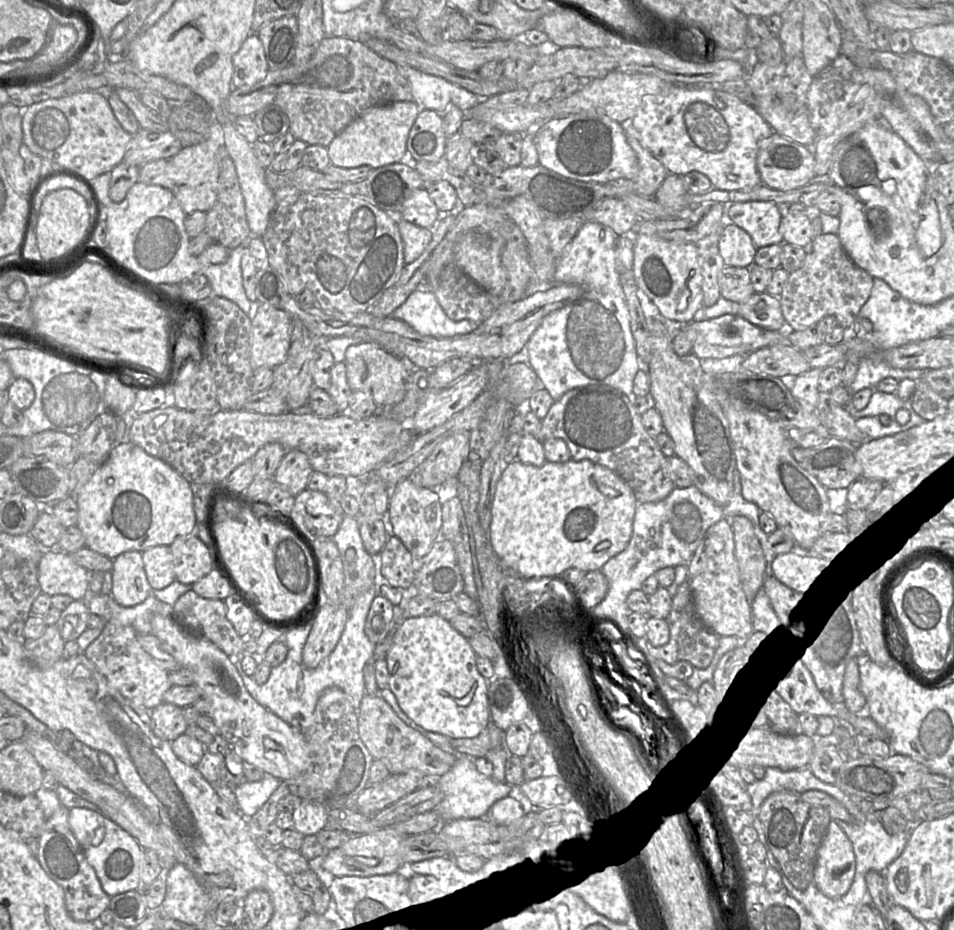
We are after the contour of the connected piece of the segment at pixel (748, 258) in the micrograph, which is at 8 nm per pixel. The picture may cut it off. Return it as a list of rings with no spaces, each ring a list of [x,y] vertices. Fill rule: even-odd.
[[[727,223],[721,231],[718,242],[719,253],[725,266],[751,267],[757,247],[750,235],[733,223]]]

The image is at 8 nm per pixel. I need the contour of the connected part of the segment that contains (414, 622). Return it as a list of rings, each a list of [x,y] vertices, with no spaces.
[[[434,614],[405,619],[385,657],[389,688],[401,710],[427,731],[450,739],[475,738],[489,722],[488,681],[476,668],[468,639]]]

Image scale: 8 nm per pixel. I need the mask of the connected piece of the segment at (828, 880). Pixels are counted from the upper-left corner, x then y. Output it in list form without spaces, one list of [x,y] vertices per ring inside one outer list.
[[[831,820],[818,848],[813,883],[829,898],[840,898],[850,889],[856,870],[853,845],[835,820]]]

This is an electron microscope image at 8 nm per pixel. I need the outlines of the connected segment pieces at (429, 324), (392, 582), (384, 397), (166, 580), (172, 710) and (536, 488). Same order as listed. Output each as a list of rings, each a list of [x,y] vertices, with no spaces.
[[[422,283],[390,316],[404,321],[421,335],[436,338],[468,334],[479,326],[469,319],[450,319],[430,287],[423,287]]]
[[[389,536],[379,554],[379,575],[392,587],[405,590],[415,577],[412,556],[396,536]]]
[[[374,343],[352,345],[345,353],[346,377],[352,391],[369,394],[378,407],[392,406],[399,403],[407,389],[407,377],[421,370],[407,358],[399,358]]]
[[[153,546],[141,553],[147,580],[153,590],[163,589],[175,581],[169,546]]]
[[[160,703],[150,710],[150,717],[159,735],[169,742],[184,734],[188,726],[182,715],[182,708],[170,703]]]
[[[570,459],[563,463],[546,461],[539,467],[514,460],[505,467],[496,485],[491,512],[490,543],[502,564],[513,574],[523,579],[558,577],[569,568],[577,568],[586,572],[600,570],[610,558],[619,554],[627,547],[632,535],[633,519],[637,504],[630,487],[616,473],[590,460],[576,461]]]

